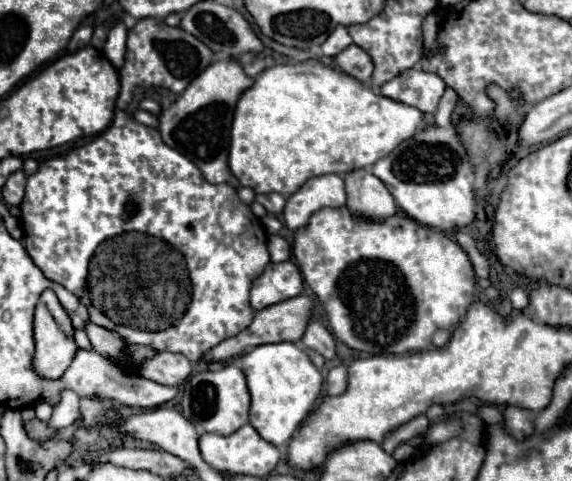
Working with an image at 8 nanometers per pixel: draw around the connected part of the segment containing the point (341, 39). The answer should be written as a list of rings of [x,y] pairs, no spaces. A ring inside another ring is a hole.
[[[337,26],[337,30],[327,38],[327,42],[321,46],[321,50],[323,50],[325,56],[333,58],[333,56],[337,56],[339,52],[343,52],[351,44],[353,44],[353,40],[351,40],[347,28],[345,26]]]

